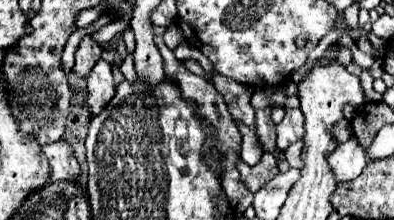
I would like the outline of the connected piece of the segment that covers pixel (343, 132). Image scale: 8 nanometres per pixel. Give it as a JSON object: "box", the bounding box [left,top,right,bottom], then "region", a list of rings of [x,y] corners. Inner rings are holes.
{"box":[333,118,352,144],"region":[[[345,118],[341,119],[339,121],[339,126],[333,128],[333,136],[339,138],[339,144],[349,140],[352,136],[350,122]]]}

